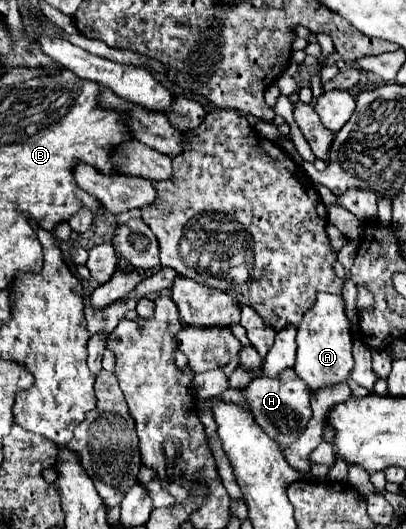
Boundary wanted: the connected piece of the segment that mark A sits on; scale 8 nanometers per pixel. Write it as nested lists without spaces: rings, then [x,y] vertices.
[[[320,292],[316,296],[316,304],[306,312],[304,320],[298,326],[296,344],[298,352],[296,352],[294,370],[296,376],[308,384],[312,396],[316,396],[316,392],[322,388],[332,388],[348,382],[348,378],[352,376],[354,358],[352,358],[352,336],[344,314],[342,296],[326,292]]]

